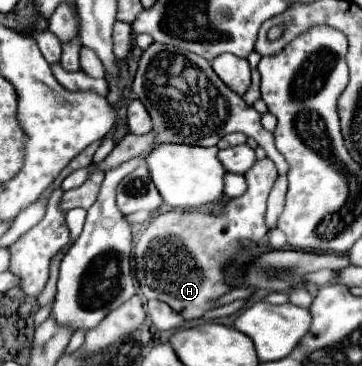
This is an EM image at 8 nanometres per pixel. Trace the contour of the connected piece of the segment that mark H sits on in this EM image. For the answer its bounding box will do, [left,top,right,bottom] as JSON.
[135,157,277,319]

